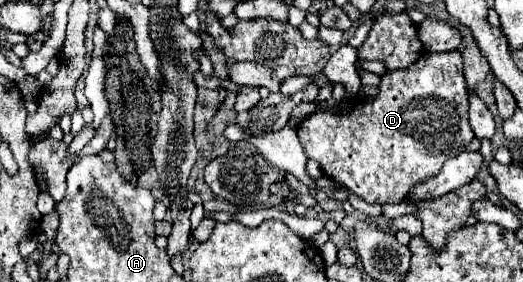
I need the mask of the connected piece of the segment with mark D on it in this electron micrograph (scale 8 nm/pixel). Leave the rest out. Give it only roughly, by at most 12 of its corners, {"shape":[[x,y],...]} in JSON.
{"shape":[[461,51],[311,113],[305,155],[363,201],[401,203],[475,137]]}

